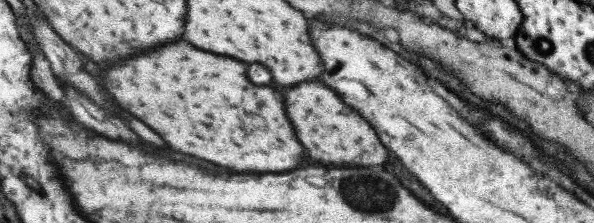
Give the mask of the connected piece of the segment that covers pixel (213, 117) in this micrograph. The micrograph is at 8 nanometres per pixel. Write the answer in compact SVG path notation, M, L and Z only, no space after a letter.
M179 40L122 60L102 76L102 82L118 100L120 108L142 120L172 150L182 154L192 154L236 172L284 172L296 168L302 160L302 146L286 120L282 96L268 86L254 86L248 82L246 64L232 58L202 52Z

